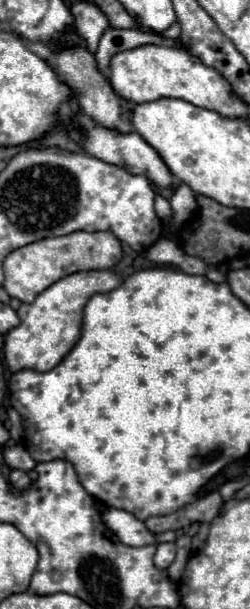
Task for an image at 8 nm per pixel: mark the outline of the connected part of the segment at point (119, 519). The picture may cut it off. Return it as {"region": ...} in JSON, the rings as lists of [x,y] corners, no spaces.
{"region":[[[105,508],[103,510],[103,522],[117,534],[117,538],[127,546],[147,546],[157,544],[155,534],[145,526],[143,520],[135,518],[127,510],[117,508]]]}

